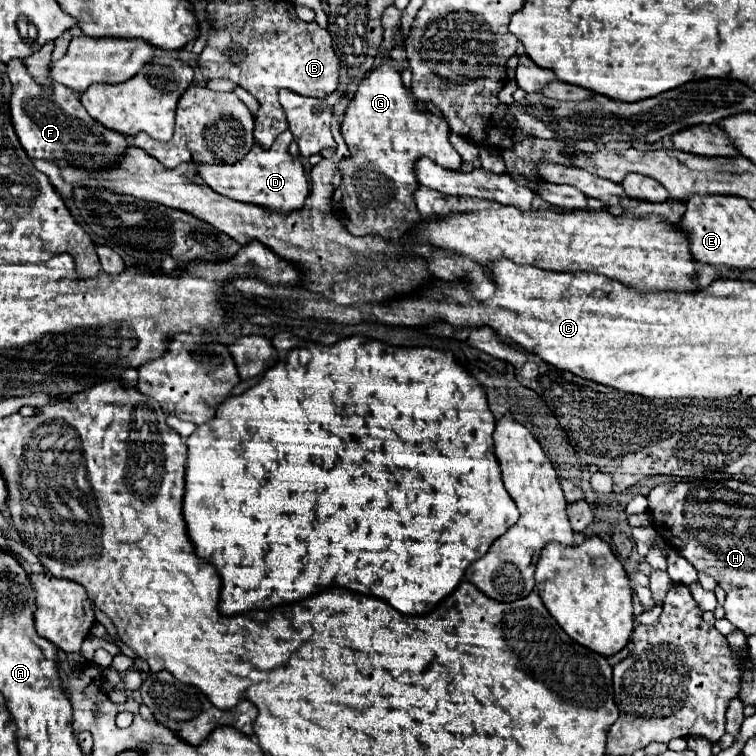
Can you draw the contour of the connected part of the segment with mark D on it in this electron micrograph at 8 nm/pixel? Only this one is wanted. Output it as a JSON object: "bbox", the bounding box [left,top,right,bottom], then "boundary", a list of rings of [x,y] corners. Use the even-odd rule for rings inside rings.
{"bbox":[197,129,309,215],"boundary":[[[287,129],[276,138],[271,149],[265,151],[255,145],[247,153],[245,161],[239,161],[237,165],[197,165],[199,175],[213,191],[217,191],[223,197],[241,203],[259,205],[263,209],[287,215],[291,211],[301,209],[309,195],[309,183],[301,161],[289,155],[289,145],[292,141],[292,133]]]}

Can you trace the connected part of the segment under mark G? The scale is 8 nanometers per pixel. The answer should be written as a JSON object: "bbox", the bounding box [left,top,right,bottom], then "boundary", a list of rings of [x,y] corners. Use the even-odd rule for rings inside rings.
{"bbox":[333,65,461,241],"boundary":[[[381,65],[373,69],[359,85],[357,95],[351,99],[341,135],[351,151],[351,159],[339,163],[343,183],[333,195],[335,213],[353,235],[379,235],[385,241],[397,241],[407,235],[413,225],[421,223],[415,207],[413,193],[419,187],[415,175],[415,161],[429,157],[445,169],[459,171],[461,155],[449,143],[449,125],[445,119],[417,109],[411,93],[403,87],[401,75]]]}

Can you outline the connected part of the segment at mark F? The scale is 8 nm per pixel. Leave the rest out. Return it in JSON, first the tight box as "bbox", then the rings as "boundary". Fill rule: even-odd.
{"bbox":[7,59,129,169],"boundary":[[[13,59],[7,63],[7,75],[13,85],[9,111],[11,123],[17,133],[17,139],[25,153],[31,159],[45,159],[45,161],[73,161],[73,165],[85,165],[85,169],[105,169],[115,157],[121,155],[129,147],[127,137],[105,129],[97,121],[89,117],[85,107],[79,101],[79,95],[63,85],[53,83],[53,93],[41,89],[27,73],[27,67],[21,59]],[[105,155],[105,157],[95,157]]]}

